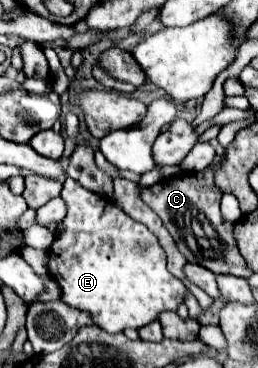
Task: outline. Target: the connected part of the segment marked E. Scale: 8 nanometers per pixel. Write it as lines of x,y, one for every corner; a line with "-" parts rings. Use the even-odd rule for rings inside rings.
67,177
61,191
63,201
67,203
67,215
63,219
63,229
57,233
49,249
50,276
61,287
61,301
73,309
87,311
93,319
93,325
101,327
107,333
121,333
127,327
139,329
159,317
163,311
175,311
185,299
185,285
173,277
165,267
165,253
157,243
157,237
141,223
133,221
123,209
119,209
111,199
105,199
85,187
75,179

